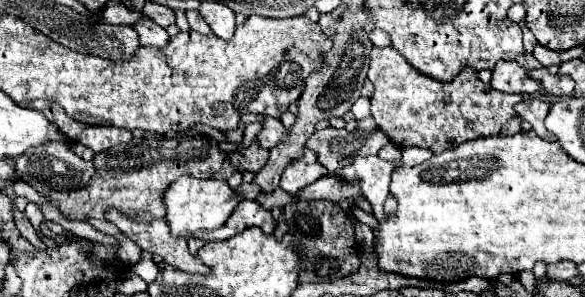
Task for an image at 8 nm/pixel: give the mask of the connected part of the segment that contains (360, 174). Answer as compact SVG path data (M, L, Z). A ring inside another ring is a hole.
M365 156L365 158L355 158L355 162L347 166L347 170L339 170L335 176L349 182L359 180L365 198L373 206L373 216L377 220L382 220L385 216L384 204L389 194L389 180L393 168L395 162L381 160L379 156Z

